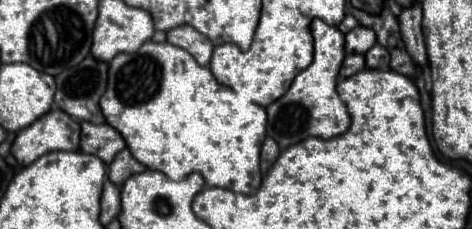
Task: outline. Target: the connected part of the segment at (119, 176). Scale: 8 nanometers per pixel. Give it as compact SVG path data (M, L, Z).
M124 148L124 152L118 152L116 154L116 160L110 164L110 182L114 182L116 186L122 186L130 176L134 174L140 174L144 172L146 166L142 166L132 154L128 148Z

